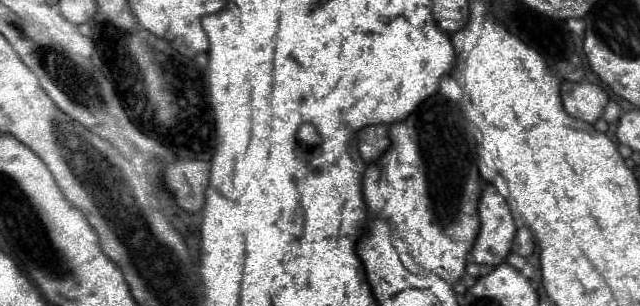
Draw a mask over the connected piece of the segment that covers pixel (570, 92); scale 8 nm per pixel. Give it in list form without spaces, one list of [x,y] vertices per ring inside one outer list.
[[[565,81],[561,85],[561,97],[563,97],[565,111],[571,117],[591,125],[603,115],[603,109],[609,101],[607,93],[595,83],[567,83]]]

